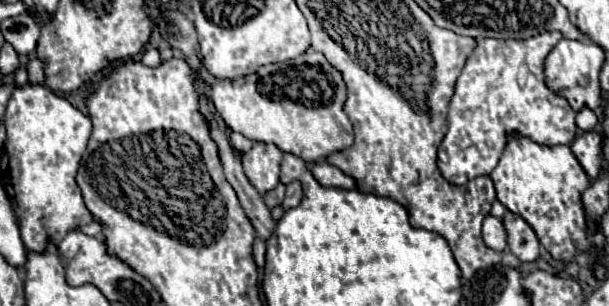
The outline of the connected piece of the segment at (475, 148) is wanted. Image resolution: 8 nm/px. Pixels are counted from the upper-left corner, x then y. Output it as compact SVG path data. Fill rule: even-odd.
M544 32L530 40L484 38L476 42L476 50L456 82L448 112L450 128L438 148L438 168L448 182L460 186L476 176L490 174L514 130L546 146L574 142L578 132L576 112L544 84L544 58L560 40L560 32Z

